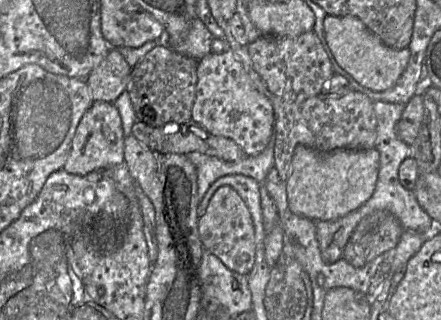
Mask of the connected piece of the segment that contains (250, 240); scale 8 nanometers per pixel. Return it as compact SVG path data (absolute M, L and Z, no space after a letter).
M224 186L217 191L206 215L200 218L199 232L205 250L217 256L230 270L249 275L256 261L255 227L249 208L235 189Z

